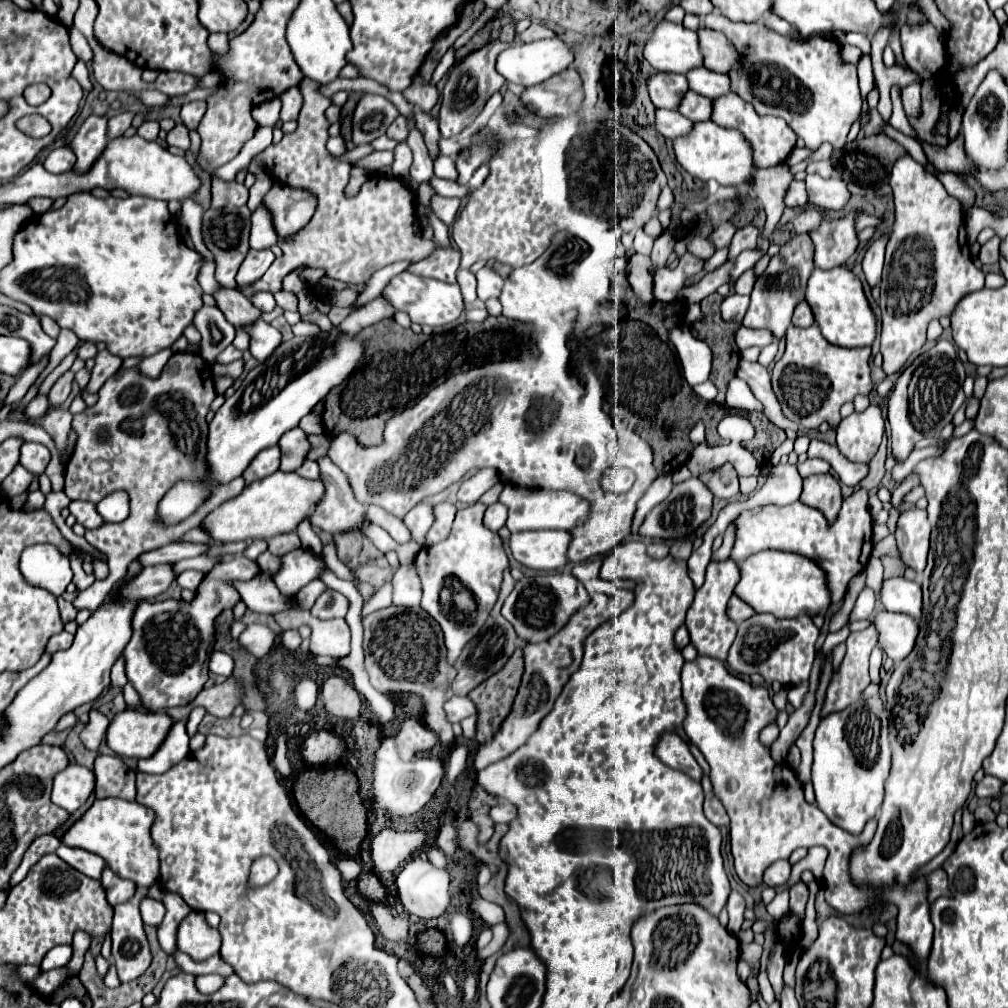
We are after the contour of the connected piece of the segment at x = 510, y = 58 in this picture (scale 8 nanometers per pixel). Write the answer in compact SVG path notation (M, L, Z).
M559 38L507 46L499 54L499 74L507 82L531 86L569 68L573 52Z

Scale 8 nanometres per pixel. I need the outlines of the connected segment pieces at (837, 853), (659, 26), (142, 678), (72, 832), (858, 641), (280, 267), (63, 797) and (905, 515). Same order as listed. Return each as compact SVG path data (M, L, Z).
M697 656L693 662L687 662L681 672L683 682L683 702L687 706L687 716L683 720L683 730L687 738L701 750L709 764L709 778L713 784L713 794L721 800L725 806L729 818L731 818L731 852L735 858L735 868L739 878L747 886L759 886L763 884L763 872L767 866L771 866L777 860L787 860L793 850L797 848L811 848L815 844L825 846L829 850L829 858L825 864L825 898L827 902L839 912L839 914L859 914L871 904L875 898L875 888L869 884L857 886L849 874L849 860L855 848L863 848L871 842L877 820L871 820L863 834L851 836L849 832L843 832L841 828L835 828L827 820L827 816L817 808L805 802L803 798L803 786L797 780L795 772L786 763L777 764L771 758L769 748L765 748L759 742L759 732L769 724L777 720L777 708L773 706L769 692L765 686L753 686L737 676L733 676L723 662L711 660L709 656Z
M659 20L655 24L653 34L647 38L643 46L645 60L661 72L675 72L675 74L687 74L691 68L703 66L703 56L699 52L699 42L693 30L687 30L683 24L673 24L667 20Z
M235 556L217 564L207 574L197 590L197 596L189 604L181 600L143 600L137 604L131 618L133 636L123 650L123 658L127 678L139 692L145 708L155 712L173 706L189 706L195 700L209 678L209 668L203 666L209 662L209 648L215 640L213 620L225 608L233 608L239 602L239 594L229 580L251 580L257 574L257 562L247 560L245 556Z
M121 798L95 800L93 806L61 836L61 842L99 854L113 872L121 878L133 880L137 886L153 886L159 876L159 856L155 856L149 836L153 818L155 814L145 806L139 806L139 802L127 802Z
M869 626L863 632L849 634L845 646L845 658L839 672L833 672L821 718L831 712L845 710L851 702L857 702L861 692L869 686L869 654L877 646L875 628Z
M303 78L301 84L299 84L299 90L305 98L305 104L303 104L303 110L299 114L299 126L293 134L285 134L283 140L279 144L273 144L269 146L267 150L263 150L255 160L263 162L267 172L271 174L271 178L275 178L277 182L281 184L289 184L289 186L297 186L297 188L307 188L311 190L315 196L317 196L317 210L311 218L311 222L299 230L291 242L279 242L281 250L283 250L283 256L277 258L269 270L261 276L261 280L249 284L249 286L243 286L241 292L243 296L251 298L253 294L261 292L261 290L267 290L271 294L279 292L281 290L281 282L283 278L293 272L297 266L309 266L309 268L323 268L327 272L329 278L333 280L341 280L341 282L347 282L347 284L365 284L373 272L385 268L387 264L393 264L393 262L399 262L399 260L409 260L409 262L419 262L423 258L427 258L435 248L437 248L437 242L435 240L425 240L423 234L421 234L421 228L419 228L419 220L415 216L415 194L397 178L387 178L387 176L373 176L365 182L365 186L361 186L361 190L357 192L357 196L349 198L345 196L345 186L349 182L349 170L351 166L345 164L345 162L339 162L337 158L333 158L327 148L325 148L325 142L327 142L327 128L329 128L329 122L325 118L325 110L327 106L331 106L331 102L327 100L327 96L323 96L319 92L319 82L315 80L309 80L309 78Z
M71 762L65 770L61 770L53 780L53 804L65 808L67 812L75 812L85 804L89 794L95 788L95 776L89 768Z
M909 508L901 512L895 530L895 540L897 540L899 558L907 568L923 572L929 552L929 534L931 534L931 524L927 520L925 510Z

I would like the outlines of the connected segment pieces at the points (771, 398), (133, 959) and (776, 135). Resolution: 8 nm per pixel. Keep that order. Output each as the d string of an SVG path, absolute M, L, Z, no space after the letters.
M741 360L737 366L737 376L749 384L755 398L765 406L765 416L775 426L779 426L783 430L795 428L795 424L791 420L787 420L783 416L783 412L779 412L779 402L775 400L775 394L771 392L771 374L767 372L767 368L763 368L759 362Z
M137 888L131 900L115 906L111 936L113 960L121 982L131 982L139 978L151 964L149 942L139 914L139 902L147 896L147 892L149 888Z
M729 92L725 96L719 96L713 100L713 112L711 112L711 120L723 128L735 128L743 134L743 138L751 144L753 150L753 164L755 168L769 168L769 166L777 166L783 164L787 160L787 156L791 154L791 150L795 148L795 132L791 132L791 128L787 128L785 120L779 120L775 116L757 116L757 112L753 110L751 104L747 104L745 100L741 100L737 94Z

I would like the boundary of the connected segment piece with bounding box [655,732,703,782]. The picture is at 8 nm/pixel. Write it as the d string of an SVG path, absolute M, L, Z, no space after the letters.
M665 732L659 738L659 744L655 746L655 756L667 764L669 768L681 770L685 774L689 774L693 780L701 780L701 766L695 762L689 746L683 742L681 736L677 736L675 732Z

